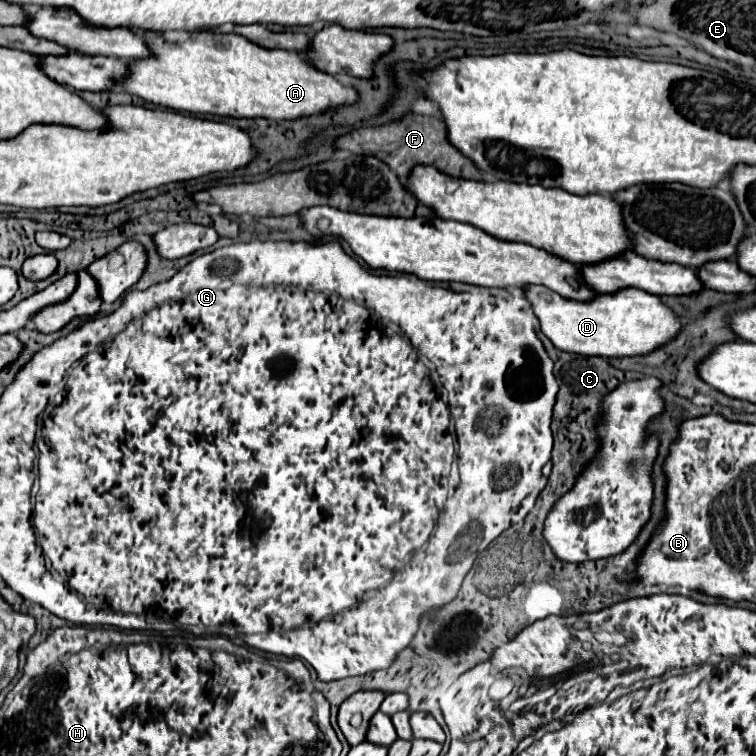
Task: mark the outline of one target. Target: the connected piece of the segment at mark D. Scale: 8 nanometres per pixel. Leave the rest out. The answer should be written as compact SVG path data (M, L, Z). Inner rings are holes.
M532 287L528 289L526 299L532 303L534 313L540 319L542 333L556 349L586 357L622 359L648 355L678 337L682 331L680 317L664 305L660 297L640 289L622 289L612 295L598 295L590 303L582 303L564 299L544 287Z

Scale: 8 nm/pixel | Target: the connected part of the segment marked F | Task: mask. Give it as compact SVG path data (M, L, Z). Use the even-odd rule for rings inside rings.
M406 115L398 123L382 125L382 127L368 127L368 129L356 129L336 141L336 149L346 149L356 155L374 155L380 161L388 163L390 169L400 177L400 181L406 181L412 167L416 165L432 165L440 173L452 175L452 177L466 177L466 179L482 179L480 169L460 151L452 145L448 145L448 131L444 121L436 117L426 115ZM462 157L462 165L460 165Z

